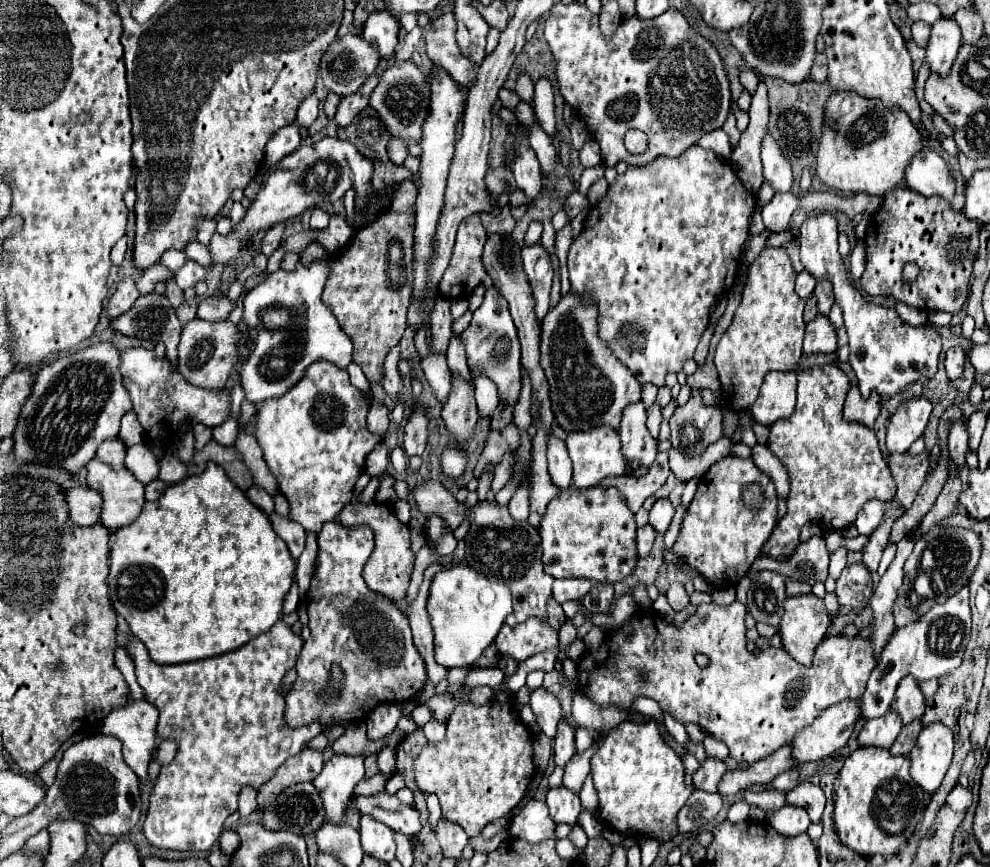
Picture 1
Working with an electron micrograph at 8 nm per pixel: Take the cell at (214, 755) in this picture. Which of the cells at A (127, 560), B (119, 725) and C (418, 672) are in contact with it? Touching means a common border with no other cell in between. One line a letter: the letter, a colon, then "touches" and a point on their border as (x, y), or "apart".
A: touches (203, 658)
B: touches (157, 718)
C: touches (297, 727)

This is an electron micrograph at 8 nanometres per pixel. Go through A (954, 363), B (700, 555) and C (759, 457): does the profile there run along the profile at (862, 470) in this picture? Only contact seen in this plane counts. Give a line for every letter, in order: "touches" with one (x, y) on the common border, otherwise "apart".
A: apart
B: touches (768, 537)
C: touches (782, 466)

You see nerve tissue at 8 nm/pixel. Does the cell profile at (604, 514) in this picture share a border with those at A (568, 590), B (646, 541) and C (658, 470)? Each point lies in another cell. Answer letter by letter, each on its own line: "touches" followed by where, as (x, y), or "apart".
A: touches (577, 577)
B: touches (635, 543)
C: touches (620, 494)

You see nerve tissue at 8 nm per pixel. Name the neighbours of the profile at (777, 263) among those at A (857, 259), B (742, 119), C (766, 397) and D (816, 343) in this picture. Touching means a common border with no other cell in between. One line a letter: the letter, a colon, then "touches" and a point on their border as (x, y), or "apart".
A: apart
B: apart
C: touches (762, 381)
D: touches (803, 339)

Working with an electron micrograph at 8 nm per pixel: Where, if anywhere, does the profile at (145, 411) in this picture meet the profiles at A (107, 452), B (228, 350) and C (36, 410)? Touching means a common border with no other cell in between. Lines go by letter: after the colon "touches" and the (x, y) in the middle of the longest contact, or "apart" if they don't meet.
A: apart
B: touches (195, 386)
C: touches (122, 381)

